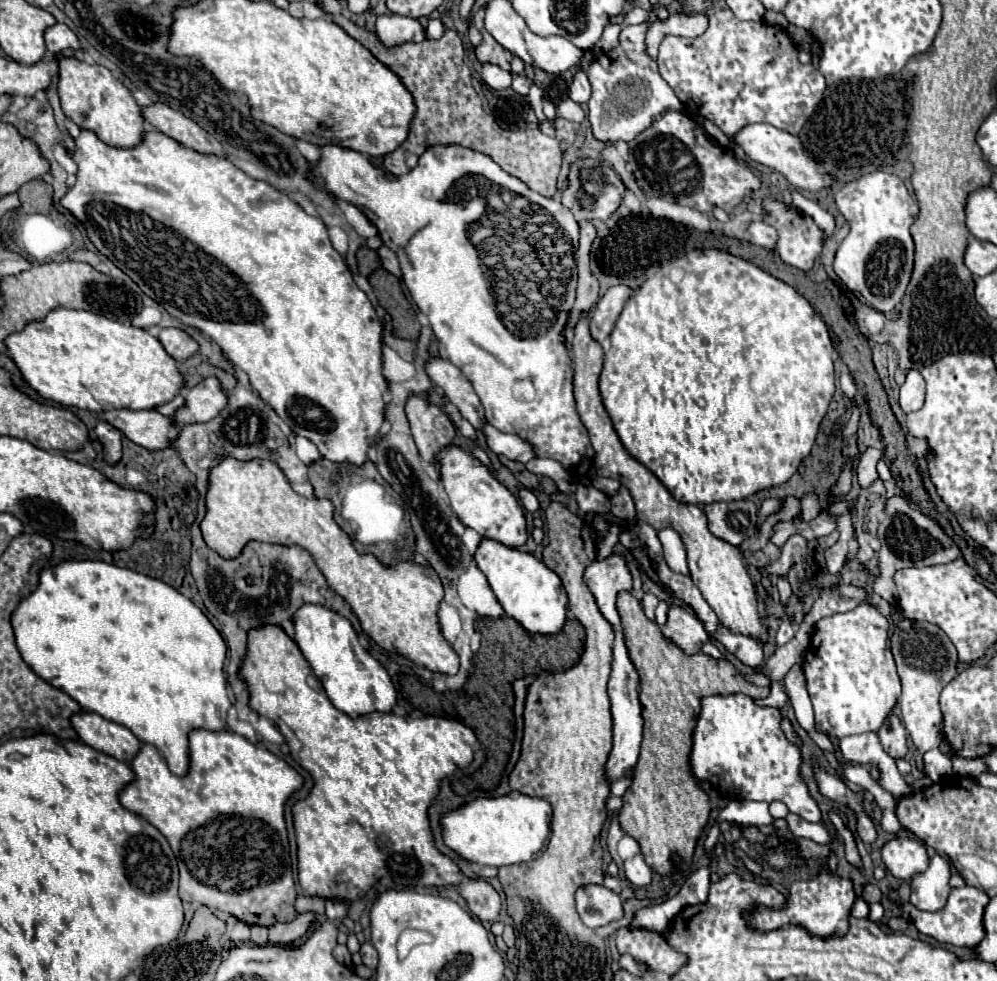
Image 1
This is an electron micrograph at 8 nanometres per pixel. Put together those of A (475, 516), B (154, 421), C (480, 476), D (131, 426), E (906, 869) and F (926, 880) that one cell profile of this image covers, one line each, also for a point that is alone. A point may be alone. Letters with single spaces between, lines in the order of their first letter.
A C
B D
E
F

